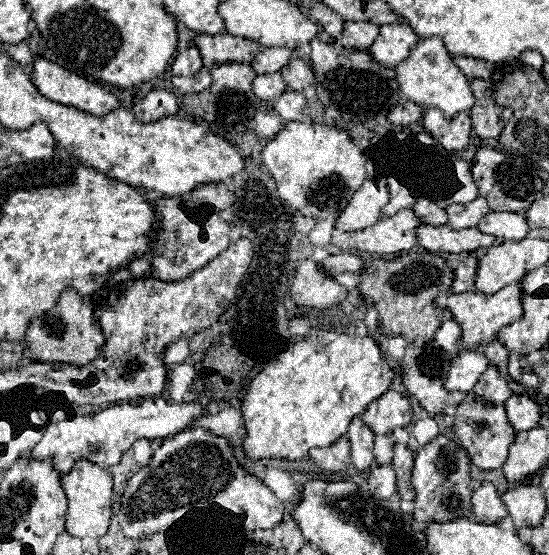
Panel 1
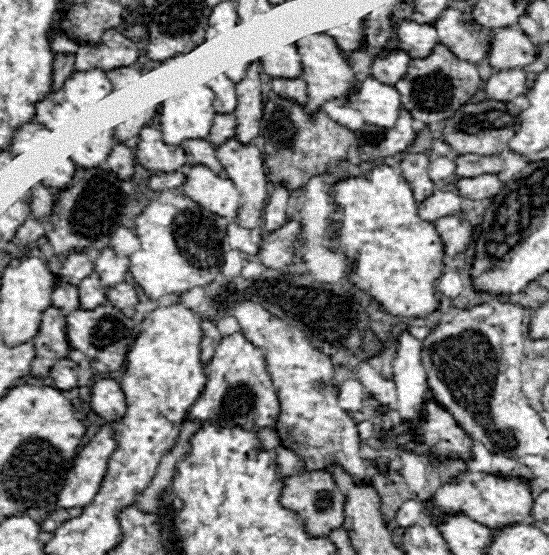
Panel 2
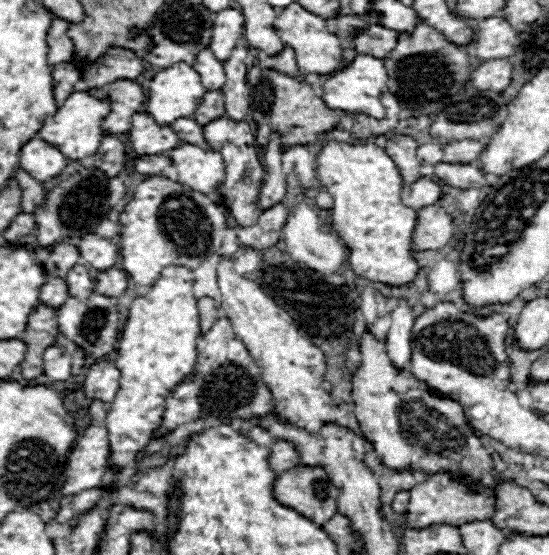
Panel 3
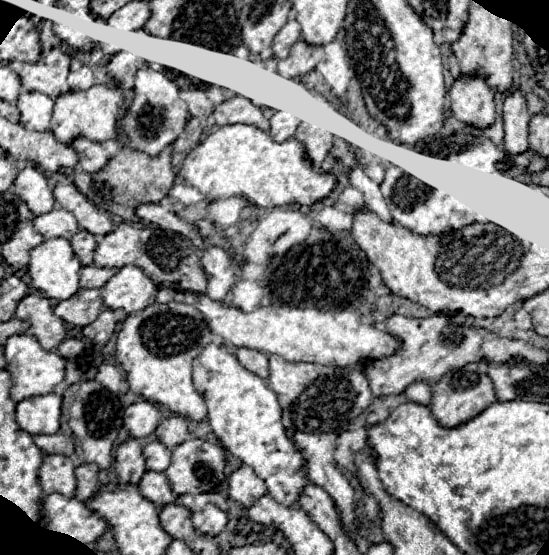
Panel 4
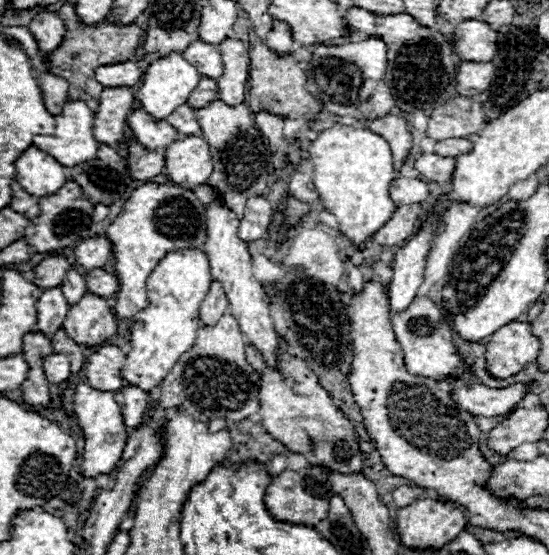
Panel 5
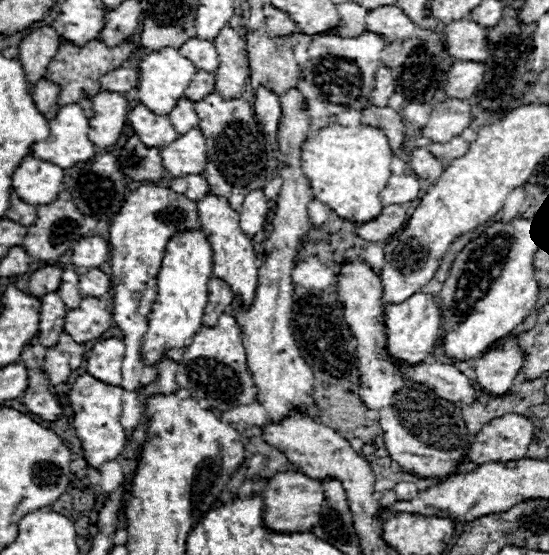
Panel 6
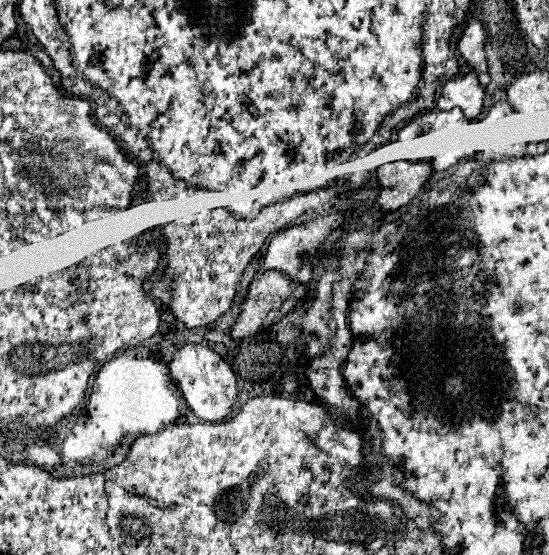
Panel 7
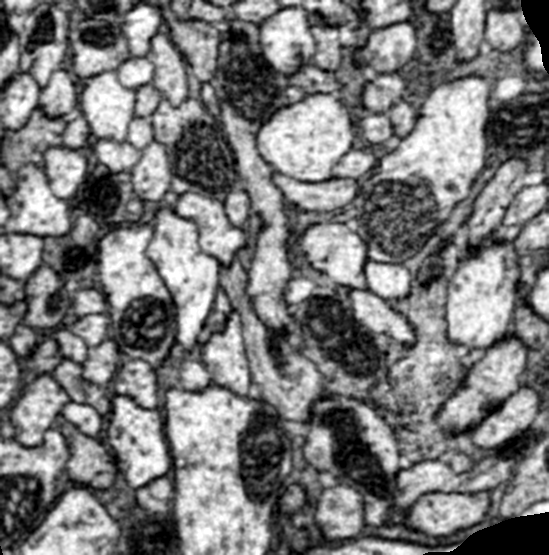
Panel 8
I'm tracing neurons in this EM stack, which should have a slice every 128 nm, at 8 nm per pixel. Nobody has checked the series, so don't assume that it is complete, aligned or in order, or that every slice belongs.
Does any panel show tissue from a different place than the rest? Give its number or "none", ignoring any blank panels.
7

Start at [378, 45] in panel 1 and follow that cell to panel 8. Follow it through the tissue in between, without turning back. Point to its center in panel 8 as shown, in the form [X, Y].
[18, 255]

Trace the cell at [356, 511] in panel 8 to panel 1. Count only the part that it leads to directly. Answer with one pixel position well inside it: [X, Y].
[68, 335]

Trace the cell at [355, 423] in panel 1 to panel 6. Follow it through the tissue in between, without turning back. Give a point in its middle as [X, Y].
[399, 190]

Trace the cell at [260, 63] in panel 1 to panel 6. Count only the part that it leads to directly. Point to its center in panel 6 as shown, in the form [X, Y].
[53, 311]

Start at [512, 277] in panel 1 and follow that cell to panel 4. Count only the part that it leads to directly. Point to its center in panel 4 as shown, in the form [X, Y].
[43, 149]

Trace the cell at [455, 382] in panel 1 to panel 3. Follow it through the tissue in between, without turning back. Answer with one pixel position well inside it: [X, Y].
[358, 89]

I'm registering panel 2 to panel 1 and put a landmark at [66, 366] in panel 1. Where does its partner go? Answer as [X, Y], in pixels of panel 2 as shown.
[358, 497]

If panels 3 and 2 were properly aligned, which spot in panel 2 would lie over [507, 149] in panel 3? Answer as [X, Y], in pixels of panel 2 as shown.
[513, 159]

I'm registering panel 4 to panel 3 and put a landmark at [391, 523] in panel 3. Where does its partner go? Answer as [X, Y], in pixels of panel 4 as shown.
[537, 341]

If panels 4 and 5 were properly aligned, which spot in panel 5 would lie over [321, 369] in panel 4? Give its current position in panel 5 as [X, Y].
[248, 364]

